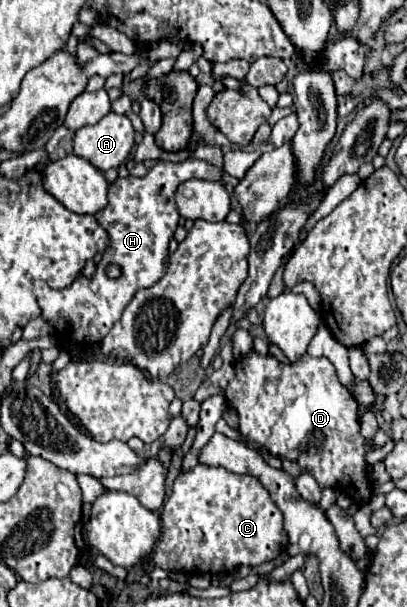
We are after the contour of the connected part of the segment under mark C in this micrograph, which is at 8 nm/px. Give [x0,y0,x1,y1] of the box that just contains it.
[150,463,288,575]

